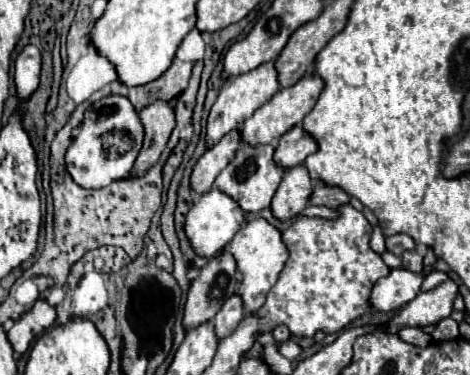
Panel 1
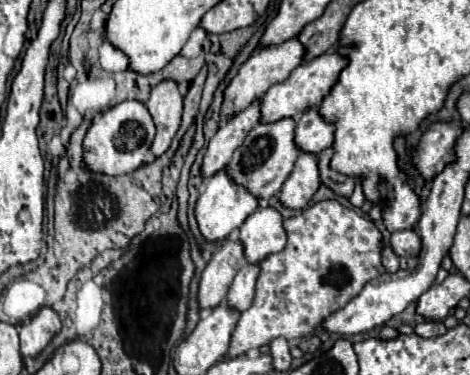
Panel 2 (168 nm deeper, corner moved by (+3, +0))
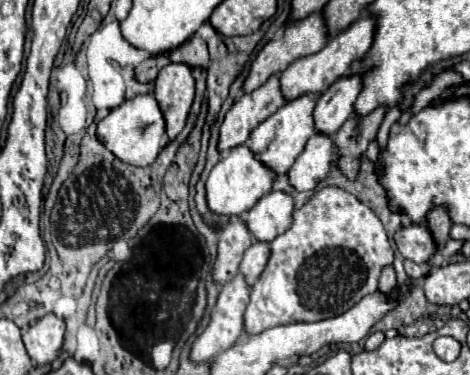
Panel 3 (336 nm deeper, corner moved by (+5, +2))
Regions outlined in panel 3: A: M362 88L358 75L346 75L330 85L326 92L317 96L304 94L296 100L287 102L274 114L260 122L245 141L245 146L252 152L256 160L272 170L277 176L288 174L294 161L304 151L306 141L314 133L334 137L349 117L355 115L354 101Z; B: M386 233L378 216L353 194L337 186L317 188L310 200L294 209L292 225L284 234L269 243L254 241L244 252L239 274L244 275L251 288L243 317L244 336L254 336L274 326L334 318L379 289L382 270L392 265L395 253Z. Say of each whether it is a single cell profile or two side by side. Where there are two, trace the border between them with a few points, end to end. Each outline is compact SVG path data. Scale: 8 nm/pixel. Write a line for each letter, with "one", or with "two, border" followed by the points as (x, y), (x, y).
A: two, border (316, 96), (312, 110), (313, 130), (315, 132)
B: two, border (269, 243), (267, 261), (252, 288)

